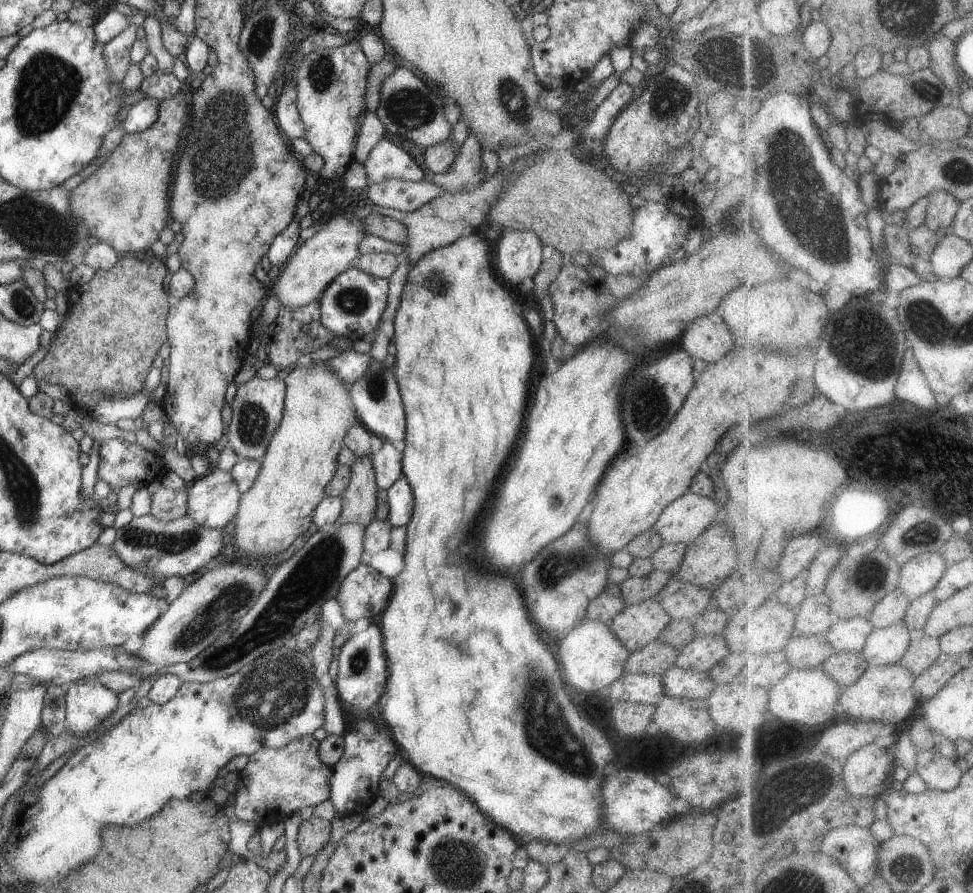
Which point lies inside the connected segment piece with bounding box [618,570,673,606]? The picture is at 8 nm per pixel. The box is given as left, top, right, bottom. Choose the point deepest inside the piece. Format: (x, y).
(635, 590)

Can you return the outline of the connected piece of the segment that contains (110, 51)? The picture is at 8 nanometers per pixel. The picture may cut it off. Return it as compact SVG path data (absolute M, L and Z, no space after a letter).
M130 23L130 26L127 26L117 37L103 45L103 55L115 81L122 82L126 76L138 27Z

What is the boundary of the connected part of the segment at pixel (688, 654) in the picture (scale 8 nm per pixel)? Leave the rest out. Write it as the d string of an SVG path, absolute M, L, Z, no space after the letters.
M723 635L696 637L679 651L677 665L681 669L710 672L711 668L728 656L728 646Z

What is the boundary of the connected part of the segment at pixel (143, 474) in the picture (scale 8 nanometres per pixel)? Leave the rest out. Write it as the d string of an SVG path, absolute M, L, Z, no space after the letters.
M118 437L106 439L99 446L98 454L98 476L107 482L112 490L134 481L143 486L154 479L162 480L158 474L164 460L157 458L137 442L130 444Z

